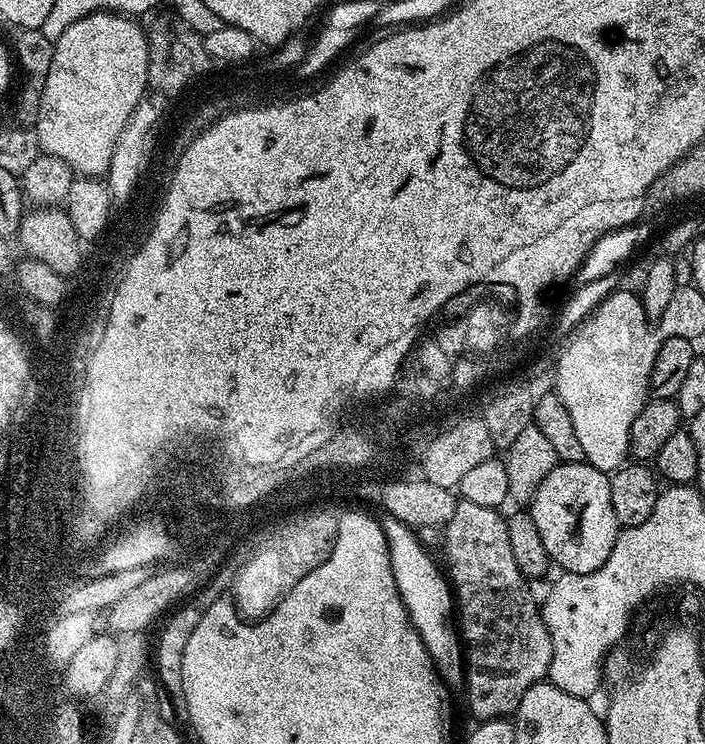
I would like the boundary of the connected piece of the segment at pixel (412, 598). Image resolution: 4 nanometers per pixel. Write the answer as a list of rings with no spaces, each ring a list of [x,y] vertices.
[[[383,513],[379,521],[388,542],[391,573],[394,574],[399,596],[407,608],[408,618],[418,630],[445,688],[453,695],[461,695],[467,687],[466,662],[463,658],[462,638],[454,617],[454,594],[451,585],[441,567],[438,564],[436,566],[424,550],[413,529],[388,513]]]

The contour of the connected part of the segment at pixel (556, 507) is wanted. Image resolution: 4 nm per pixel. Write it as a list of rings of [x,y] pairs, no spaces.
[[[558,462],[554,470],[542,478],[542,486],[538,486],[531,498],[530,511],[549,561],[553,565],[561,564],[563,571],[590,574],[590,570],[598,570],[598,566],[610,558],[618,525],[610,502],[609,473],[599,472],[587,462]]]

